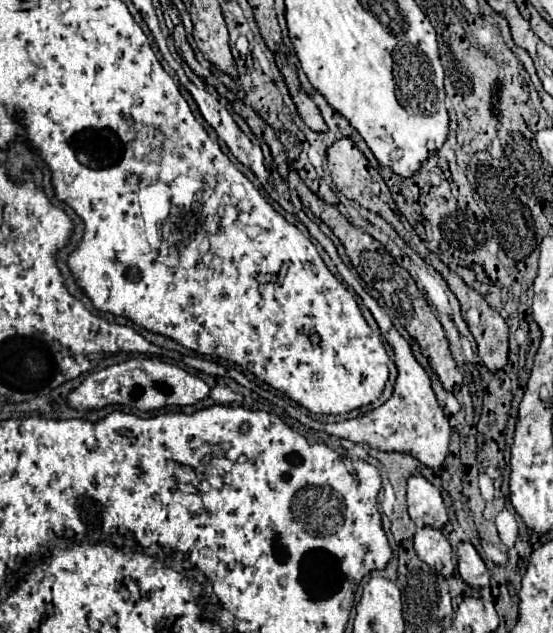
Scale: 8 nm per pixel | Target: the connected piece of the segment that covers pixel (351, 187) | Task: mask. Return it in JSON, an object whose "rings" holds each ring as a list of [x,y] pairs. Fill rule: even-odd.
{"rings":[[[345,136],[345,138],[337,140],[333,146],[329,146],[329,148],[327,148],[327,162],[329,162],[329,170],[331,170],[331,176],[333,176],[335,184],[337,184],[337,188],[339,188],[349,200],[355,200],[355,202],[359,202],[363,208],[367,208],[367,210],[377,212],[379,216],[383,216],[383,218],[397,230],[397,234],[399,234],[421,258],[429,258],[429,256],[431,256],[429,250],[425,248],[423,240],[417,236],[417,232],[411,228],[411,224],[409,224],[409,222],[399,214],[399,210],[395,208],[395,202],[393,202],[393,198],[391,198],[391,192],[389,192],[387,184],[385,184],[385,180],[381,178],[381,174],[379,174],[373,166],[369,166],[367,158],[363,156],[363,152],[357,148],[357,144],[355,144],[351,138]]]}

